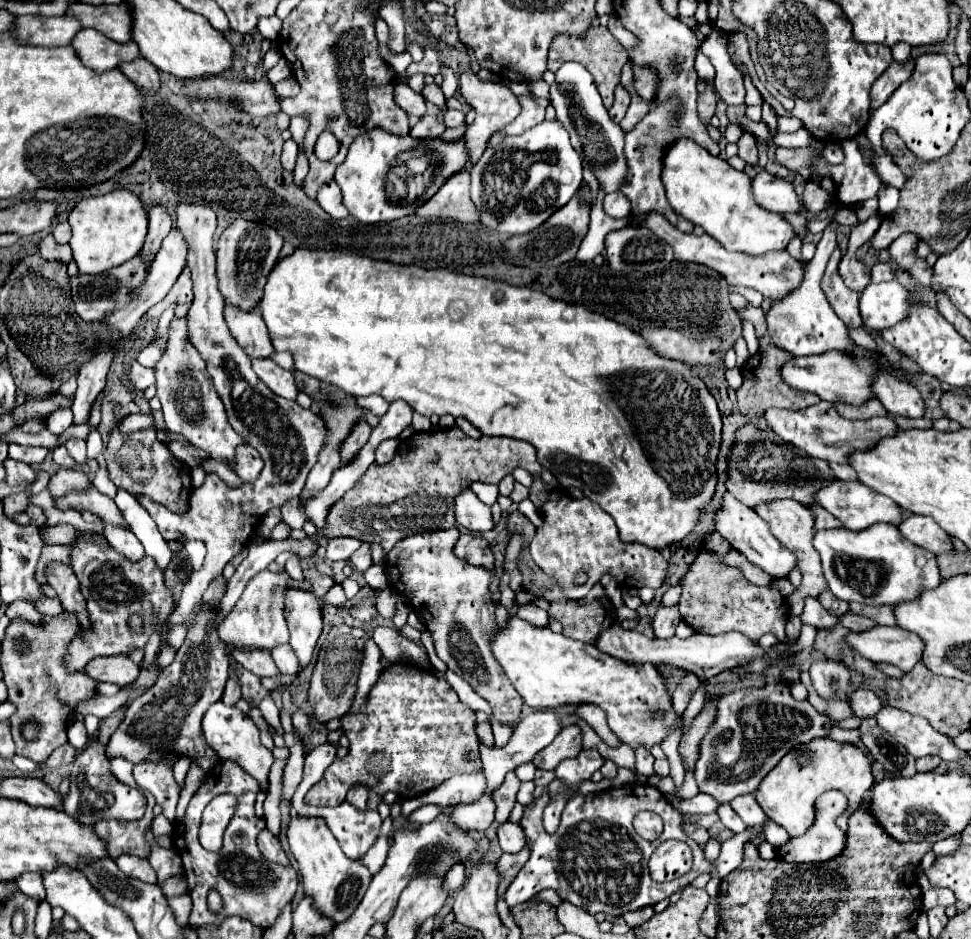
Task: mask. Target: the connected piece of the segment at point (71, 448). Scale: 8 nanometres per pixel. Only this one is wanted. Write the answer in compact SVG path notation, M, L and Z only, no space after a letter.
M69 438L69 440L65 442L65 446L67 446L67 452L71 454L71 458L75 458L75 462L85 464L85 460L87 460L87 452L85 452L85 440Z

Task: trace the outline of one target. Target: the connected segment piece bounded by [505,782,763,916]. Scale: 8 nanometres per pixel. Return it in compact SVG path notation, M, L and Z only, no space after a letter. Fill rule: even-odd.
M633 782L599 794L587 794L587 796L579 794L571 798L563 810L563 820L555 834L547 834L543 830L543 810L549 800L550 797L546 794L535 800L535 804L529 810L525 810L525 816L521 820L527 844L531 846L531 858L521 868L513 884L507 888L505 902L509 906L523 904L537 892L553 888L565 902L571 902L589 914L603 912L607 916L621 916L629 910L655 906L657 902L669 898L675 890L692 883L701 874L715 874L719 878L727 876L743 862L743 846L753 838L757 838L759 834L763 834L763 826L747 826L745 832L735 834L731 840L725 840L721 844L721 852L713 868L705 860L701 848L683 832L683 820L679 812L669 804L669 800L657 788L649 784ZM641 810L655 812L663 818L663 834L653 842L645 842L633 832L631 820ZM669 838L683 840L685 844L689 844L693 865L685 876L659 884L651 880L647 862L653 850Z

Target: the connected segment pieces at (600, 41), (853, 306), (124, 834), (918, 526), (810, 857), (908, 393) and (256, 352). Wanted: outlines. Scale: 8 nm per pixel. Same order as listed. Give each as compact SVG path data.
M597 26L597 28L589 28L583 36L567 36L567 34L557 34L549 46L549 58L547 58L547 70L557 72L559 66L563 64L563 60L575 60L579 64L583 64L591 76L595 78L597 90L603 98L603 106L609 108L613 104L613 90L619 84L621 78L621 70L627 64L629 56L627 50L623 48L623 44L605 28L605 26Z
M837 248L829 258L827 270L825 270L823 280L821 280L821 288L823 288L831 308L845 322L847 328L863 328L863 322L859 316L859 294L849 290L843 284L843 278L837 272L839 260L841 260L841 250Z
M151 798L147 812L141 820L135 822L119 822L119 820L98 820L95 822L95 832L107 840L107 846L111 850L111 856L117 858L119 854L133 854L139 858L147 858L151 854L149 844L145 842L145 830L151 826L153 820L153 806Z
M917 514L909 516L907 520L903 520L899 524L899 532L909 542L913 542L919 548L925 548L925 550L929 550L933 554L943 554L943 552L953 550L951 536L927 516L917 516Z
M831 790L827 794L821 794L815 804L815 822L813 826L799 838L791 838L783 848L777 850L777 856L789 864L817 864L817 862L829 862L843 854L845 850L845 834L837 828L835 818L847 808L847 798L843 792Z
M879 374L875 380L875 394L889 414L903 418L921 418L925 404L919 390L907 382L893 380L889 374Z
M225 306L225 320L231 336L249 358L269 358L275 352L259 310L239 312L233 306Z

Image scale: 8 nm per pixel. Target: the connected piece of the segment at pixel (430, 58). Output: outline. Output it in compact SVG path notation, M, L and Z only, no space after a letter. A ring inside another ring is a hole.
M427 46L425 48L425 58L419 62L419 64L411 64L409 68L407 68L407 74L415 74L415 72L425 72L425 74L431 74L431 76L435 76L435 74L439 74L439 70L441 70L441 60L439 60L439 52L437 52L437 48L433 48L433 46Z

